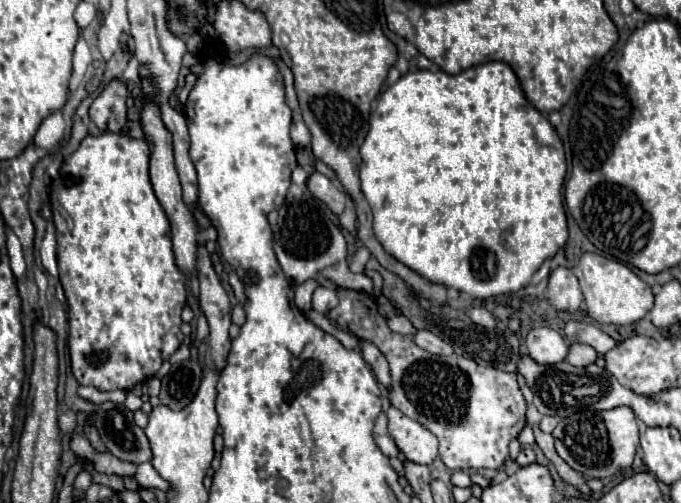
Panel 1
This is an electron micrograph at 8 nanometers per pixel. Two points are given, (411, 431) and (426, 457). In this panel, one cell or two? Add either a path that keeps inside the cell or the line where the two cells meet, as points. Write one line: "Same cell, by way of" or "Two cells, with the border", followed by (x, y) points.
Same cell, by way of (422, 441)

